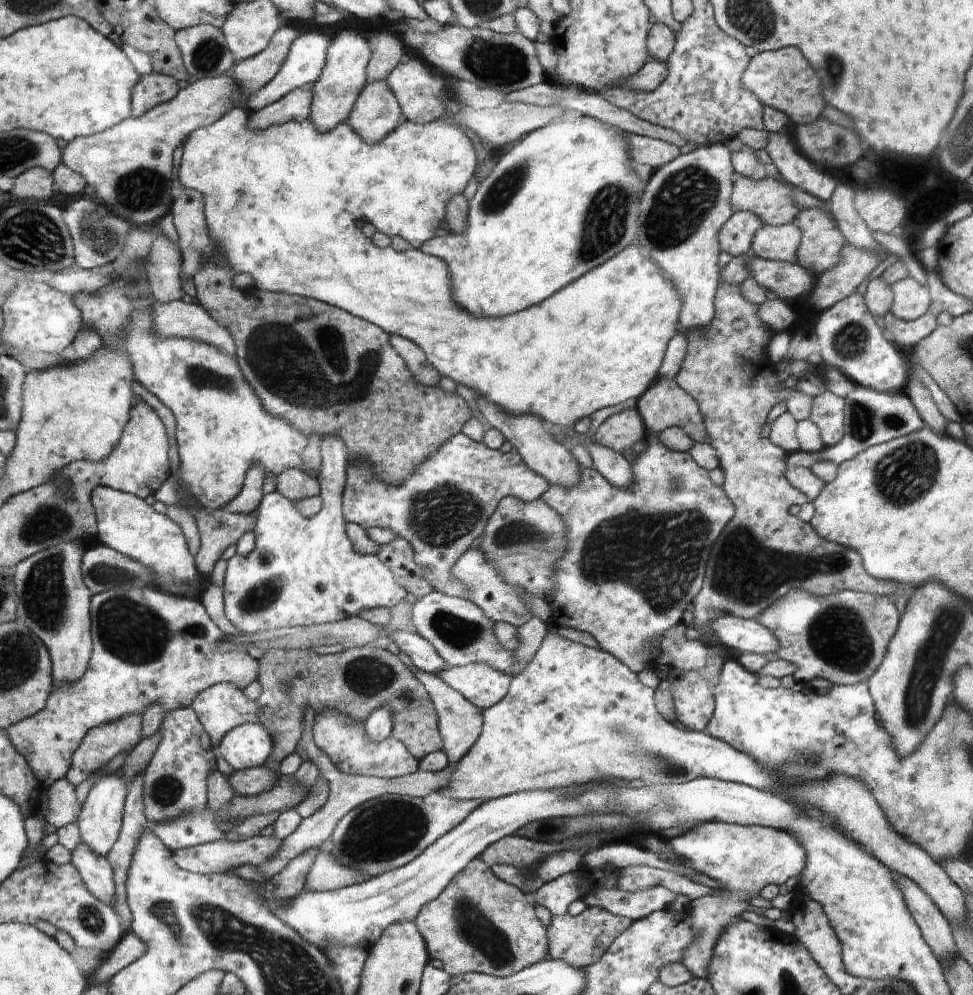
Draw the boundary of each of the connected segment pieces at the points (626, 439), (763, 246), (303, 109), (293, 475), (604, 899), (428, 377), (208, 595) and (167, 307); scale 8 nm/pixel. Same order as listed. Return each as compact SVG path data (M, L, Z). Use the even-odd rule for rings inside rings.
M630 408L612 414L602 422L593 441L622 454L634 450L634 446L642 442L640 438L644 438L646 432L640 416L641 414Z
M794 222L777 226L764 225L754 234L750 252L752 256L761 259L796 263L802 237L803 232Z
M313 85L295 88L276 103L249 114L249 123L255 129L263 129L288 121L302 122L311 116L314 96Z
M297 467L282 472L277 479L276 491L290 501L322 495L318 483Z
M655 885L638 891L592 891L583 896L587 906L598 906L615 916L633 922L646 918L652 912L668 908L677 896L664 886Z
M394 335L391 338L392 346L407 362L407 367L417 381L425 385L435 385L439 382L439 372L429 362L425 352L411 339Z
M221 560L214 570L214 577L210 586L204 590L202 602L206 606L210 617L217 622L218 626L232 636L240 636L243 633L234 626L234 622L228 618L225 598L226 574L228 573L229 560Z
M188 298L171 301L168 303L155 302L155 324L165 337L181 337L191 341L205 341L217 345L227 352L238 353L237 340L233 332L222 325L213 314L199 302L191 302Z

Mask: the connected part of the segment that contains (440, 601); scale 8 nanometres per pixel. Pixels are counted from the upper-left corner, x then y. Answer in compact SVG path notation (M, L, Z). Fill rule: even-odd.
M437 591L430 592L418 598L414 604L411 621L417 634L435 647L448 666L462 667L481 663L506 675L513 672L515 652L498 641L495 634L496 623L470 600L450 597Z

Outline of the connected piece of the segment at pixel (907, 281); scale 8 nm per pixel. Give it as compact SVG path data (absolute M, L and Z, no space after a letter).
M903 277L891 284L894 316L904 321L914 321L928 312L931 297L926 286L921 286L914 278Z

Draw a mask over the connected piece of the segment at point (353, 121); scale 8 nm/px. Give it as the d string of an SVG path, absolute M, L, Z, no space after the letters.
M386 79L372 81L358 95L347 122L369 143L381 141L404 119L397 96Z

